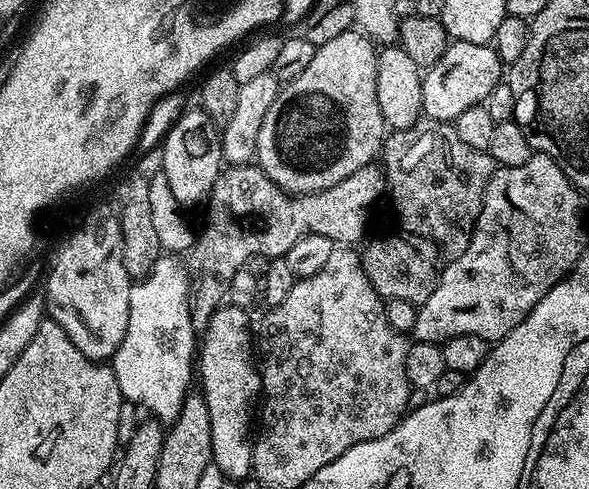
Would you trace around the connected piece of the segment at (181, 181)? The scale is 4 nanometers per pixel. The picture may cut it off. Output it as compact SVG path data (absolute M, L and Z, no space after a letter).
M185 108L179 119L173 123L162 141L164 149L164 169L162 175L168 180L170 191L181 207L196 205L209 196L215 181L220 177L226 162L220 146L221 130L204 108Z

